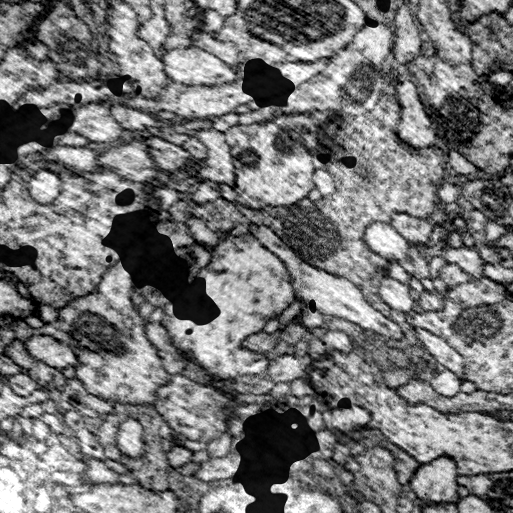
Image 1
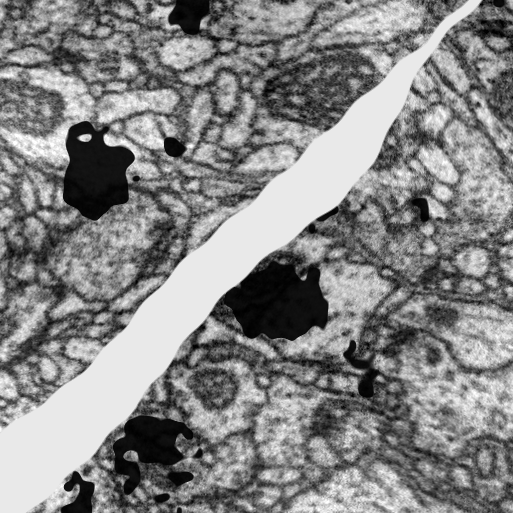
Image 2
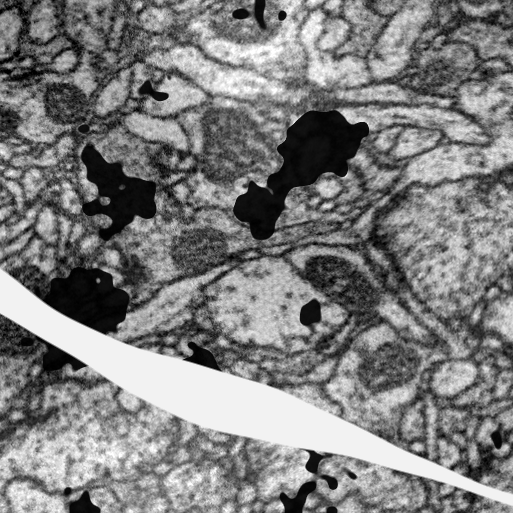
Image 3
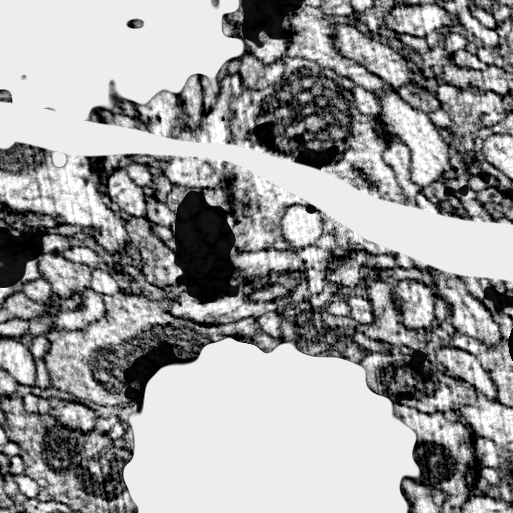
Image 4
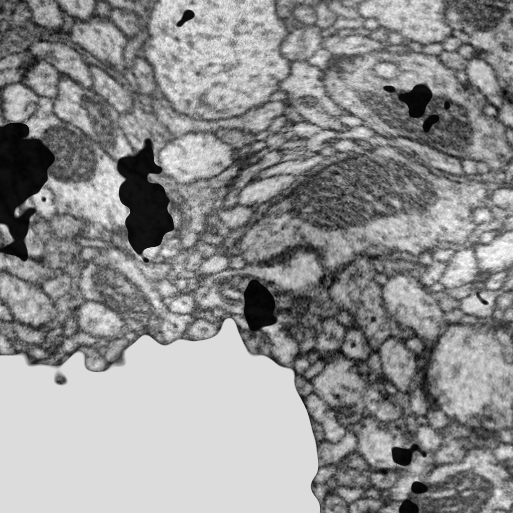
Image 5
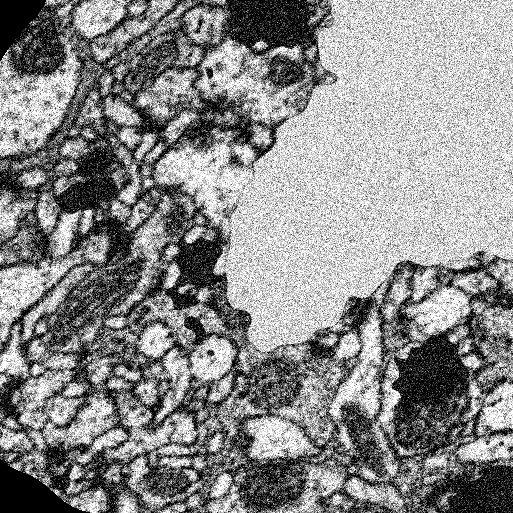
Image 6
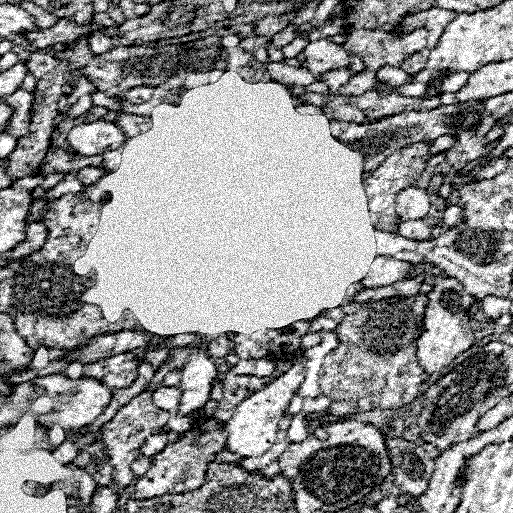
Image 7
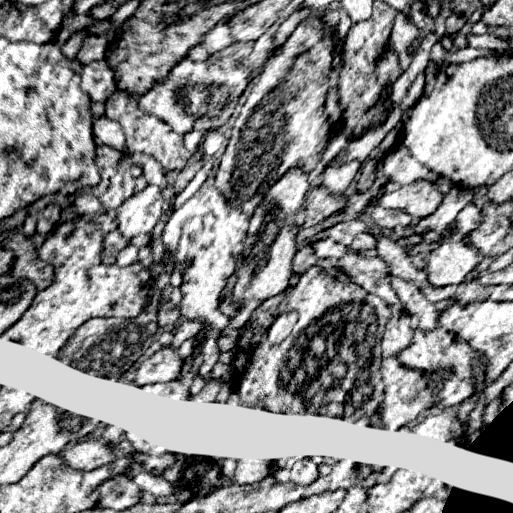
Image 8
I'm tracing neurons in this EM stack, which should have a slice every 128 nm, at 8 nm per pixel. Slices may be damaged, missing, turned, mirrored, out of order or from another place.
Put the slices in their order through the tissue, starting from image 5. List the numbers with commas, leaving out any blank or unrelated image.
5, 4, 8, 2, 3, 1, 6, 7

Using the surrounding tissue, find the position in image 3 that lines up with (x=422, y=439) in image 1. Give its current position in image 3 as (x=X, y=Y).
(x=51, y=477)

